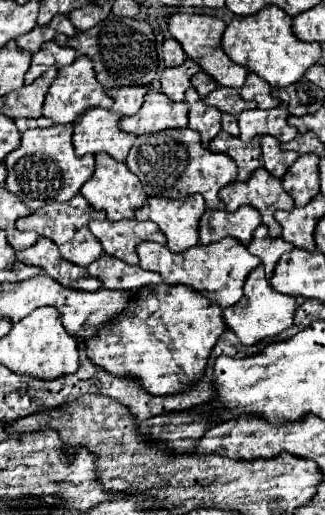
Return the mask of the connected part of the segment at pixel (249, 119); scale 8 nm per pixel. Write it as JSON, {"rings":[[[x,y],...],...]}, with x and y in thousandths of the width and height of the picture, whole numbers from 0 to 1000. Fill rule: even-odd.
{"rings":[[[874,202],[837,214],[757,214],[732,225],[738,272],[769,276],[782,264],[831,260],[862,276],[892,276],[911,268],[917,252],[886,241],[886,214]]]}

